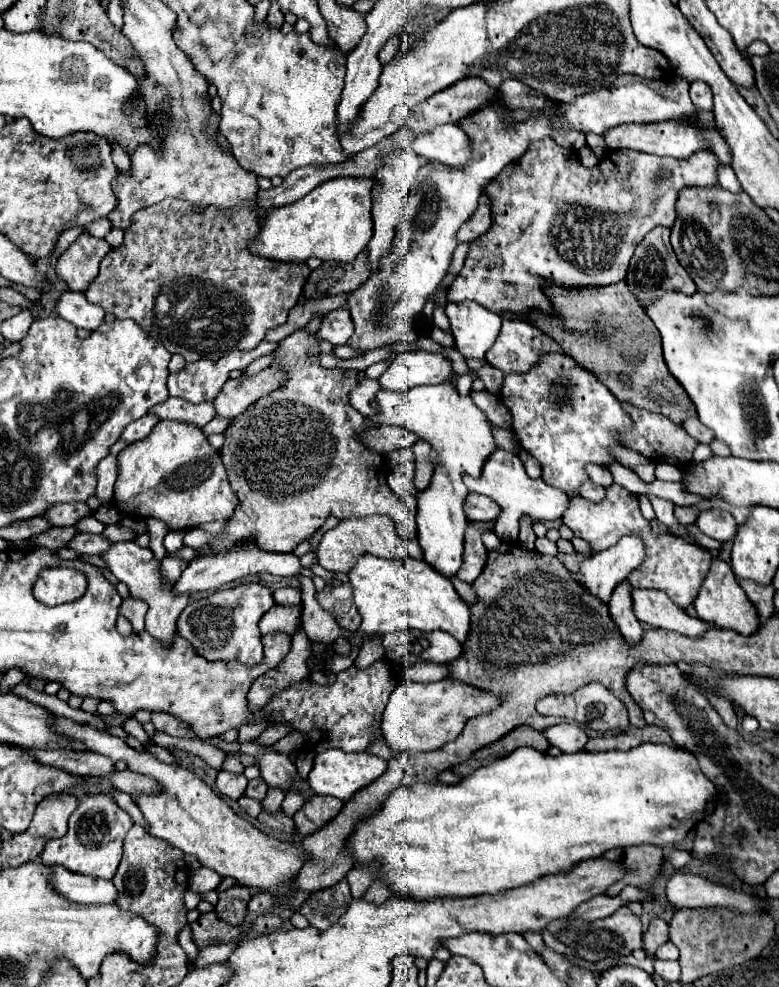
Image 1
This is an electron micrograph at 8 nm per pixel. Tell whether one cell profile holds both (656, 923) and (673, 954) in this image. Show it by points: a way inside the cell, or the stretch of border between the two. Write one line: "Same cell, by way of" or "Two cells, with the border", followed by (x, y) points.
Two cells, with the border (653, 956), (654, 953), (657, 951), (657, 948), (660, 948), (661, 946), (663, 946), (663, 944), (666, 944), (670, 941)

